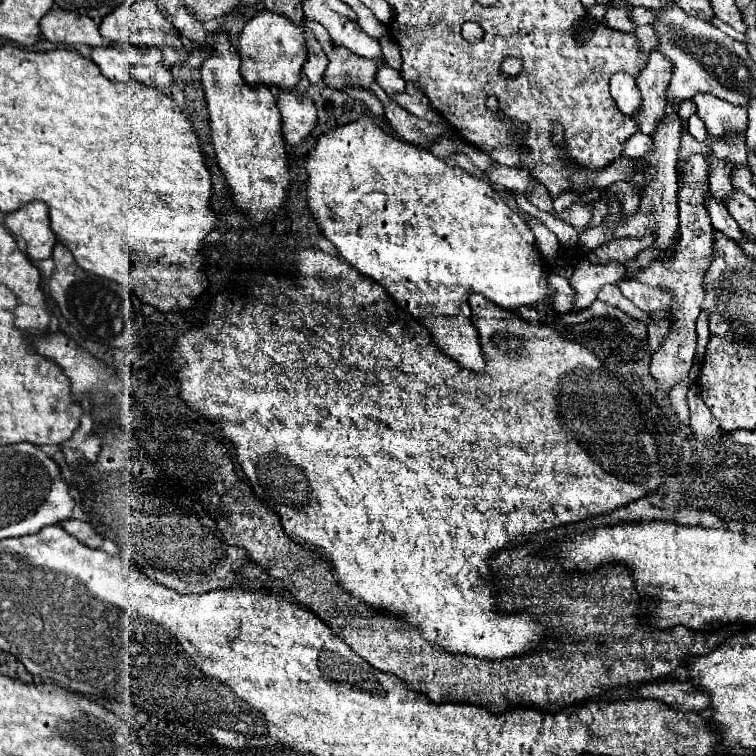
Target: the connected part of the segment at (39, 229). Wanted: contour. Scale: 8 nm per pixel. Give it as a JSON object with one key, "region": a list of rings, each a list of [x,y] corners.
{"region":[[[42,201],[22,205],[18,211],[6,215],[6,227],[12,235],[22,235],[30,259],[50,259],[56,237],[50,229],[48,207]]]}

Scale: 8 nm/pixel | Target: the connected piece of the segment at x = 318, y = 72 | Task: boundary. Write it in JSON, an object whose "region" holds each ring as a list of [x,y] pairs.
{"region":[[[310,31],[306,33],[306,43],[308,43],[308,61],[304,63],[304,75],[310,79],[310,83],[318,83],[326,71],[328,59],[320,43],[314,39],[314,35],[310,35]]]}

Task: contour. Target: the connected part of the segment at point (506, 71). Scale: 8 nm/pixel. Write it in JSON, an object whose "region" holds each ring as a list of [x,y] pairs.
{"region":[[[514,57],[504,59],[500,71],[502,71],[502,75],[506,75],[506,77],[518,77],[518,71],[522,71],[522,63],[520,63],[518,59],[514,59]]]}

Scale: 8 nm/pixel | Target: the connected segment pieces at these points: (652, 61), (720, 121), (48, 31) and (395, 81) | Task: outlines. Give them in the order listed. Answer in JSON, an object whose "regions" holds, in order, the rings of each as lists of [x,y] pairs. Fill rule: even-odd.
{"regions":[[[[654,51],[648,59],[648,65],[636,77],[636,85],[642,95],[642,105],[632,115],[632,119],[638,123],[638,129],[646,135],[654,133],[658,121],[664,117],[664,107],[666,107],[664,93],[670,83],[670,75],[672,75],[672,65],[658,51]]],[[[698,93],[692,99],[698,107],[698,117],[706,123],[706,129],[712,137],[722,137],[726,133],[746,131],[746,109],[734,107],[732,103],[722,103],[722,99],[714,99],[714,95]]],[[[64,9],[48,11],[48,15],[44,15],[44,19],[40,21],[40,31],[48,41],[56,45],[110,45],[110,41],[98,33],[98,25],[94,19]]],[[[382,65],[376,73],[376,81],[380,83],[380,87],[386,93],[402,93],[406,89],[406,81],[402,79],[402,75],[394,69],[388,69],[388,65]]]]}

